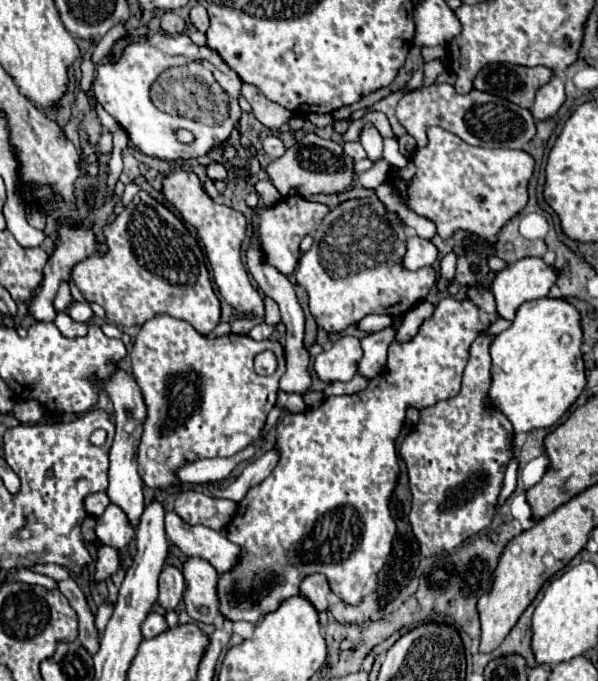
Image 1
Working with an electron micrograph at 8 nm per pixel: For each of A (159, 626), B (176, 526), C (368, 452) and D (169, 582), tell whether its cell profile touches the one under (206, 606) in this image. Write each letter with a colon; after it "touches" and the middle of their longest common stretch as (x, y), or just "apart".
A: apart
B: touches (206, 561)
C: touches (218, 597)
D: touches (186, 585)

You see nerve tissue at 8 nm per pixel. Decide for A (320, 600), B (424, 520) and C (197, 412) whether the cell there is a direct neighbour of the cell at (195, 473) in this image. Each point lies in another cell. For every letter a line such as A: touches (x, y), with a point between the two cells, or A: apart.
A: apart
B: apart
C: touches (212, 457)

